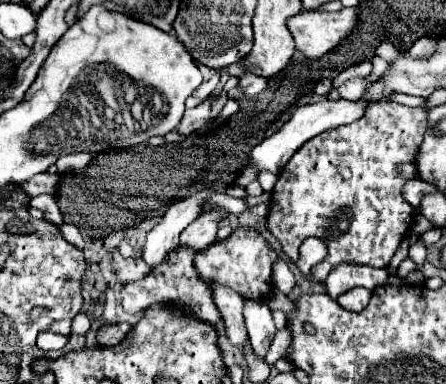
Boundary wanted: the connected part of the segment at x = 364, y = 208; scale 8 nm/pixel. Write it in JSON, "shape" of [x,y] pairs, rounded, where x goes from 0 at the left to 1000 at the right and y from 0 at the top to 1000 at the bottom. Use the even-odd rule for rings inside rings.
{"shape":[[[852,266],[834,271],[816,307],[789,318],[780,328],[758,328],[753,339],[731,339],[731,349],[713,349],[700,359],[641,422],[632,448],[623,453],[623,474],[610,495],[605,552],[596,563],[601,599],[623,620],[632,651],[664,682],[673,635],[704,615],[717,620],[731,646],[735,667],[700,693],[695,724],[700,734],[726,734],[740,703],[767,682],[789,688],[821,688],[834,698],[865,698],[897,635],[897,625],[919,604],[928,547],[901,516],[897,495],[910,469],[942,464],[933,443],[933,401],[937,380],[955,344],[955,286],[951,281],[919,281],[892,266]]]}

